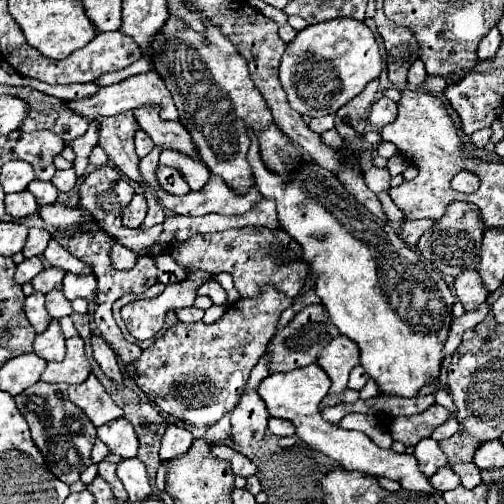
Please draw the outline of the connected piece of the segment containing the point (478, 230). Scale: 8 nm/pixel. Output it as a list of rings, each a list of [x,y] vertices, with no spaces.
[[[453,201],[445,215],[435,221],[431,229],[427,229],[417,243],[417,251],[433,263],[443,275],[457,277],[465,269],[477,269],[479,265],[479,251],[481,251],[481,237],[483,237],[485,225],[481,221],[479,207],[465,203],[465,201]]]

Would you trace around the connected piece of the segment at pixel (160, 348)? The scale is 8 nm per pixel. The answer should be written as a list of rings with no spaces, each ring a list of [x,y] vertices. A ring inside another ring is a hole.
[[[273,285],[261,287],[261,293],[253,299],[241,299],[239,303],[231,305],[229,311],[215,323],[207,325],[203,321],[197,323],[177,323],[167,329],[167,333],[157,339],[151,347],[147,347],[139,359],[135,359],[135,375],[139,389],[165,413],[177,417],[179,421],[193,425],[193,427],[209,427],[217,423],[225,413],[229,413],[235,403],[239,401],[239,395],[243,393],[243,387],[249,379],[251,369],[257,365],[261,355],[267,351],[267,341],[271,333],[277,329],[277,321],[281,313],[291,307],[293,299],[289,299],[285,293],[277,291]]]

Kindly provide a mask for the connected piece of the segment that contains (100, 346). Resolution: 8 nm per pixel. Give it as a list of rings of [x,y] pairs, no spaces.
[[[93,333],[93,337],[91,337],[91,349],[93,349],[93,357],[99,363],[99,367],[103,369],[103,373],[109,379],[113,379],[113,381],[123,383],[123,375],[121,375],[119,363],[117,363],[117,357],[115,357],[111,345],[103,337],[99,337],[99,335]]]

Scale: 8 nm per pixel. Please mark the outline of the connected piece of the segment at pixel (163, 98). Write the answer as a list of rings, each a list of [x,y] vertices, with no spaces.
[[[147,71],[147,73],[141,73],[141,75],[133,75],[125,81],[119,81],[115,85],[109,85],[109,87],[101,87],[97,93],[93,93],[91,97],[87,99],[77,99],[77,101],[67,101],[65,107],[71,109],[73,113],[93,121],[95,117],[109,117],[109,115],[115,115],[115,113],[123,113],[127,109],[135,109],[143,103],[153,103],[153,105],[159,105],[161,111],[161,119],[165,121],[177,121],[177,107],[171,99],[171,93],[167,91],[163,79],[159,79],[157,75],[153,75],[153,71]]]

